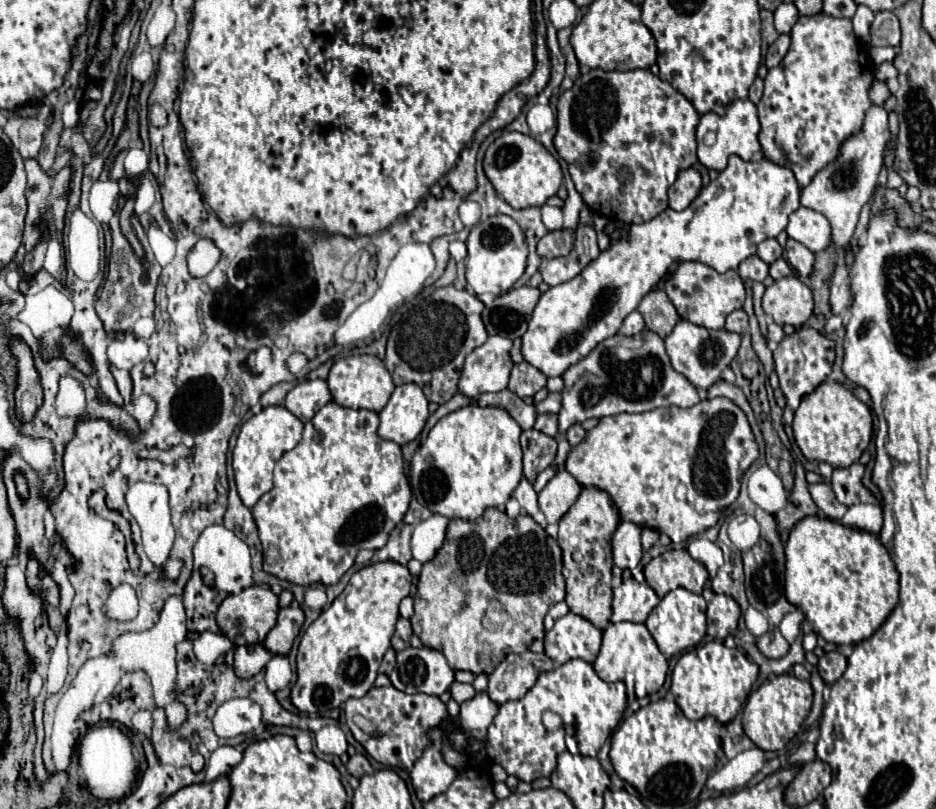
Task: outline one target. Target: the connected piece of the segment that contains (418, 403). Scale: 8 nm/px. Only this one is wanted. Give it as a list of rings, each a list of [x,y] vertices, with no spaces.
[[[403,384],[395,388],[379,418],[379,436],[403,446],[421,434],[429,418],[429,402],[417,384]]]

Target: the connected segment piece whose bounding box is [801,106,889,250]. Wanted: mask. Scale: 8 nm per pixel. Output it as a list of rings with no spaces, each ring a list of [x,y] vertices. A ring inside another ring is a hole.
[[[871,106],[865,116],[865,128],[861,136],[851,136],[843,148],[841,156],[827,168],[823,168],[811,184],[801,192],[801,206],[821,212],[833,228],[833,242],[843,250],[843,246],[853,238],[853,230],[857,226],[861,208],[869,202],[877,174],[883,164],[883,150],[889,142],[889,128],[887,128],[887,110],[883,106]]]

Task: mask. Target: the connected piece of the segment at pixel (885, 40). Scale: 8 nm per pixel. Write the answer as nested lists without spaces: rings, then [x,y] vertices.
[[[877,12],[871,24],[873,46],[895,46],[901,40],[899,20],[893,12]]]

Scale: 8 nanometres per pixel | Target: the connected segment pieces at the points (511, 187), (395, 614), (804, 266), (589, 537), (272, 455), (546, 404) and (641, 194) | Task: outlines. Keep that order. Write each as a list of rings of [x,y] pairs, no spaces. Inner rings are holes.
[[[503,132],[485,152],[483,168],[495,190],[513,208],[543,206],[547,198],[557,194],[563,182],[563,170],[557,158],[551,152],[547,152],[547,148],[533,136],[525,136],[519,132]]]
[[[397,562],[369,564],[357,570],[345,590],[307,628],[297,650],[297,680],[291,702],[305,714],[339,708],[349,698],[363,698],[373,686],[377,668],[399,618],[399,602],[411,590],[411,574]]]
[[[787,240],[787,262],[791,264],[793,270],[797,270],[799,278],[807,278],[813,274],[813,264],[815,264],[815,254],[809,252],[803,244],[795,242],[795,240]]]
[[[583,486],[577,502],[561,516],[557,542],[563,552],[563,578],[567,584],[565,602],[573,614],[587,618],[597,628],[605,628],[611,618],[611,536],[621,522],[619,508],[611,496],[595,486]]]
[[[267,406],[253,418],[249,418],[237,436],[233,448],[233,472],[239,496],[247,508],[253,508],[257,500],[273,488],[273,468],[277,460],[297,446],[303,434],[303,422],[293,416],[285,406]]]
[[[553,392],[553,394],[549,394],[545,400],[541,400],[541,402],[535,404],[537,414],[543,414],[543,412],[553,412],[553,414],[557,414],[559,408],[561,408],[561,394],[559,394],[559,392]]]
[[[589,70],[579,76],[571,90],[563,92],[557,104],[557,134],[553,144],[563,160],[569,164],[569,174],[577,192],[593,214],[607,216],[619,222],[649,222],[667,208],[667,188],[675,182],[679,170],[697,162],[695,130],[699,114],[669,82],[651,74],[649,70],[605,72]]]

